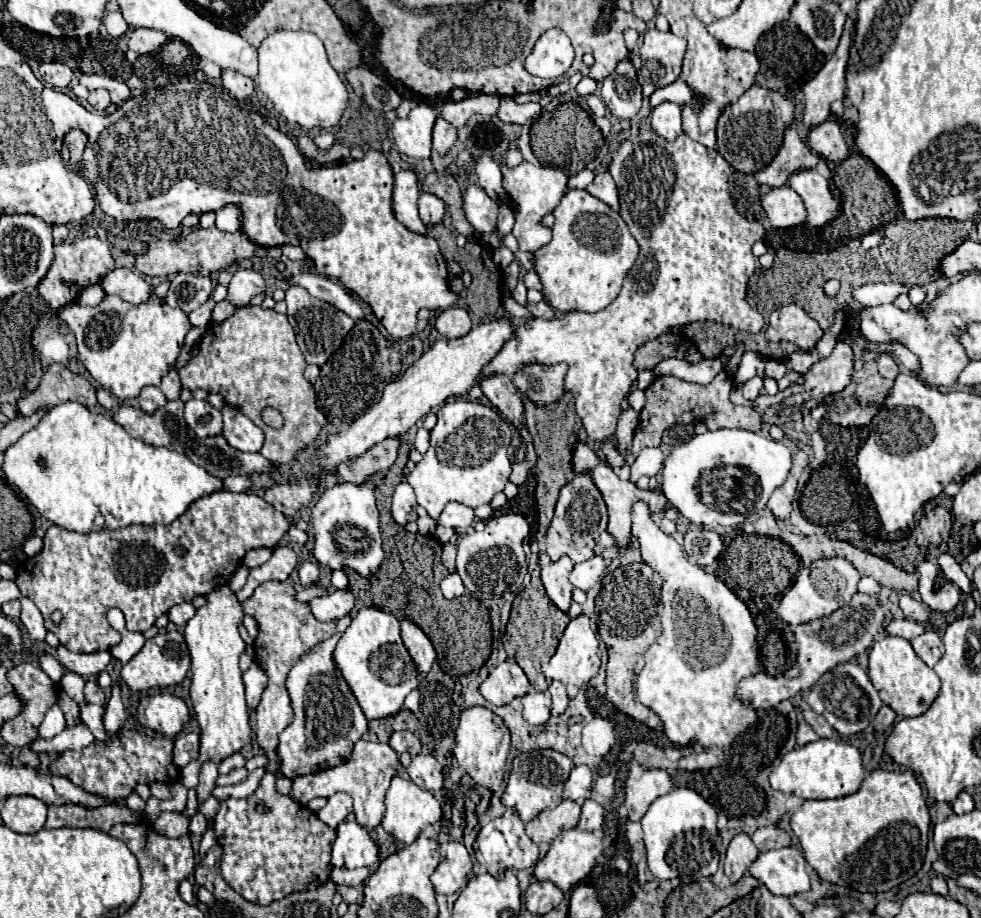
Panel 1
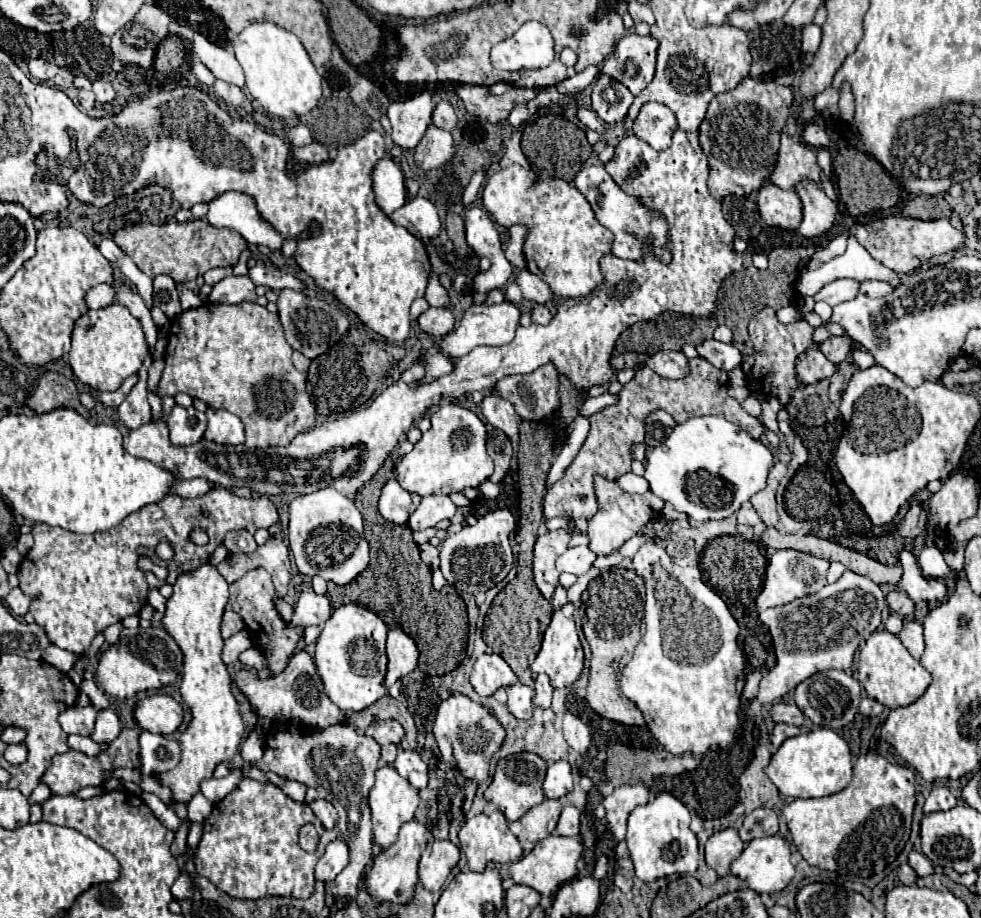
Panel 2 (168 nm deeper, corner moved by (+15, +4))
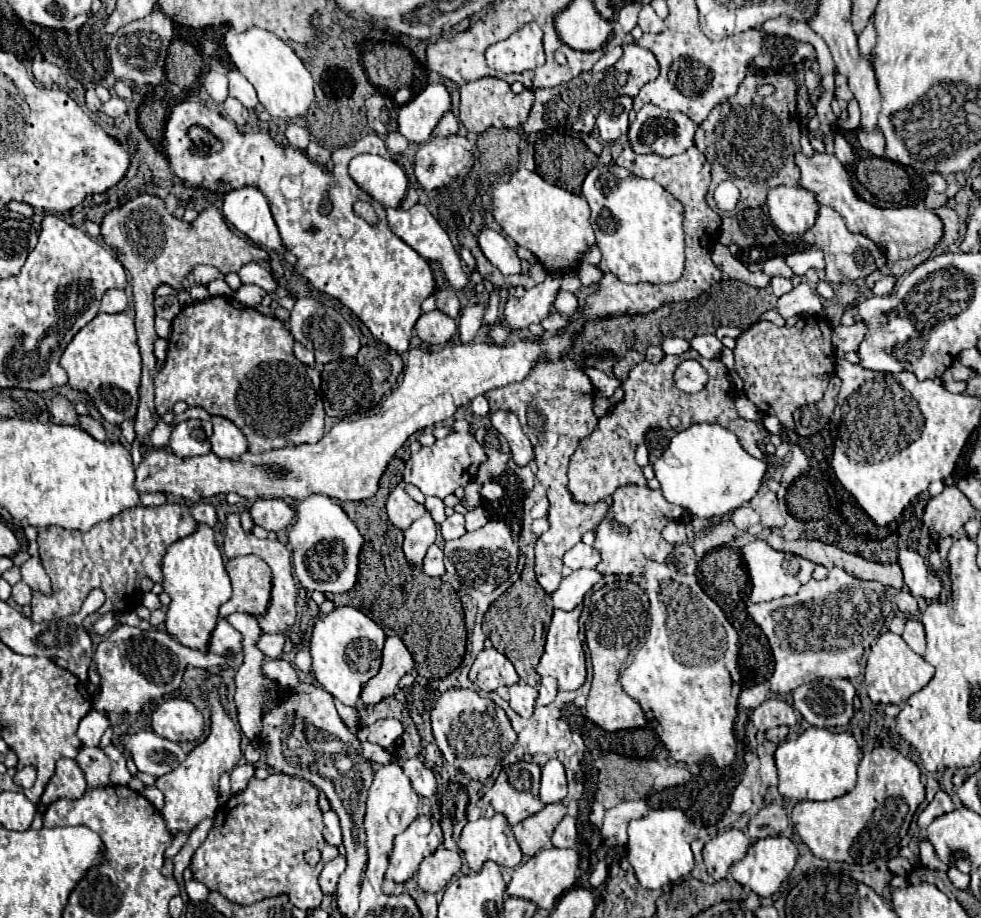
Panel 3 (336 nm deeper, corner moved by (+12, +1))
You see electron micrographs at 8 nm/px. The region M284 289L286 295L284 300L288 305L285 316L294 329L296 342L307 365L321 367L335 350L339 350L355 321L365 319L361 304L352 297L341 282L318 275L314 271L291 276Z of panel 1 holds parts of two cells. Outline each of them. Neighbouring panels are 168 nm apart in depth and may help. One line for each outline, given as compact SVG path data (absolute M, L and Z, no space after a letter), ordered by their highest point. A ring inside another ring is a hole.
M314 271L310 273L299 273L287 280L289 285L297 285L305 288L307 292L321 301L328 302L337 310L346 313L352 320L365 319L365 313L361 304L356 301L347 288L335 279L318 275Z
M286 284L284 289L286 295L284 300L288 305L288 312L285 316L294 329L296 342L306 359L307 365L313 364L321 367L330 359L335 350L339 350L344 337L347 337L348 332L354 326L355 320L352 320L341 310L337 310L332 304L311 296L302 286Z

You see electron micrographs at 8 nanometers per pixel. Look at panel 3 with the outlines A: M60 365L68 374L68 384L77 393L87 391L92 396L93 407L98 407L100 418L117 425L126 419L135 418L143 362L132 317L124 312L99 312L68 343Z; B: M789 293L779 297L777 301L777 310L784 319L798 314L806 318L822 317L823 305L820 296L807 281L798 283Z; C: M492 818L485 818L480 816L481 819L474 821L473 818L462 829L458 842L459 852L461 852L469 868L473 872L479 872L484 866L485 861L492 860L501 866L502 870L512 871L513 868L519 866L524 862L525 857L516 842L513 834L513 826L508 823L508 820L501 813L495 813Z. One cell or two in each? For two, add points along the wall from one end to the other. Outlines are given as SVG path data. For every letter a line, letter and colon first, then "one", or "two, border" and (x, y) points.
A: one
B: one
C: one

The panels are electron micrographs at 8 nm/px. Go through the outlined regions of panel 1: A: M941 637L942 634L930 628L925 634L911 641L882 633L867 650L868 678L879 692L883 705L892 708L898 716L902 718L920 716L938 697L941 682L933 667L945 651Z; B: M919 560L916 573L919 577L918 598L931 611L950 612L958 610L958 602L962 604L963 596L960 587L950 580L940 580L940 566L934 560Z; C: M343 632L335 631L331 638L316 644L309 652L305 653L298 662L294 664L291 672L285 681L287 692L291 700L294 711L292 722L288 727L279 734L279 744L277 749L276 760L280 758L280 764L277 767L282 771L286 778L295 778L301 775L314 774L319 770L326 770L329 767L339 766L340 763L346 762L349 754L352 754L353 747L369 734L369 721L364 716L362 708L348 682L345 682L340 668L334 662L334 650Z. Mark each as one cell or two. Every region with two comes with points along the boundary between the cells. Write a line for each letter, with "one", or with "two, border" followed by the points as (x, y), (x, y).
A: two, border (911, 641), (913, 651), (932, 668)
B: one
C: one

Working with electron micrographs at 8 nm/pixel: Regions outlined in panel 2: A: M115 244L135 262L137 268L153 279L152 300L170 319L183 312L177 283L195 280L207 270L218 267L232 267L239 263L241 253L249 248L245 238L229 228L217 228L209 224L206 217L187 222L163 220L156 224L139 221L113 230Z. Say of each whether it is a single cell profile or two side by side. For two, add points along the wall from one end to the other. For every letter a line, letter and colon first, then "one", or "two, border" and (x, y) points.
A: two, border (154, 279), (158, 274), (164, 273), (176, 284)

